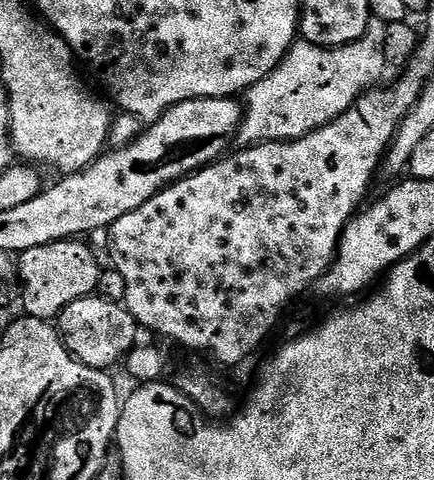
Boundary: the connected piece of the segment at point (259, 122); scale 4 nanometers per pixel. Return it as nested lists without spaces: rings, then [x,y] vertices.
[[[372,17],[369,29],[365,29],[365,37],[344,47],[318,47],[302,41],[292,43],[277,69],[245,92],[238,142],[243,145],[284,143],[305,137],[341,117],[380,82],[378,79],[385,72],[383,50],[386,32],[387,24]]]

